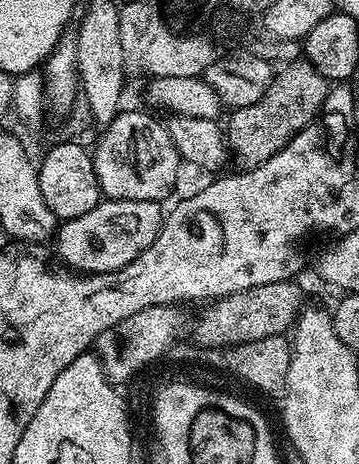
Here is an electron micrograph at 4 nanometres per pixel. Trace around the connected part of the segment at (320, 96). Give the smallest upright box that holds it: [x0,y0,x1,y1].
[228,62,328,168]

